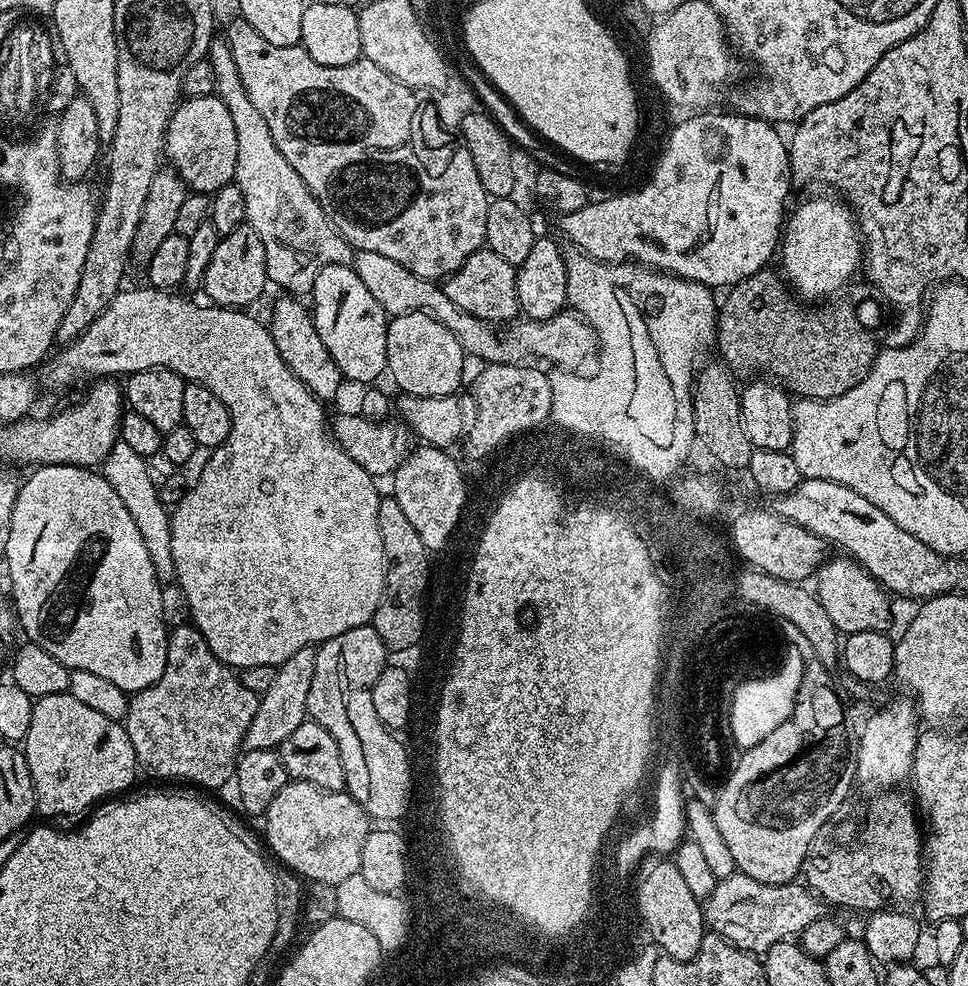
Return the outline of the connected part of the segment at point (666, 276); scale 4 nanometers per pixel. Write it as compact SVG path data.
M635 262L618 264L604 263L604 272L612 274L612 282L624 284L632 290L638 300L644 300L650 332L660 350L662 362L668 370L668 376L674 384L674 394L678 400L677 422L670 424L670 445L679 447L683 443L694 442L694 422L692 421L692 386L694 383L694 367L692 368L692 352L700 352L704 343L711 341L714 336L714 317L718 312L718 300L715 300L713 289L707 284L699 284L693 280L683 280L671 272L658 272Z

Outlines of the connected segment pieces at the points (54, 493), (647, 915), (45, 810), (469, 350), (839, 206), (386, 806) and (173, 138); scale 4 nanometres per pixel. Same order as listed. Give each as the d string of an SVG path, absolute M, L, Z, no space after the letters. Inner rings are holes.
M45 464L33 472L36 473L20 485L20 492L16 496L10 518L10 538L2 554L3 559L8 559L8 580L12 583L10 600L14 605L14 616L15 619L16 616L20 619L20 624L28 635L25 637L31 643L42 646L42 650L54 654L54 658L58 658L58 662L65 664L69 670L74 668L90 670L93 674L99 674L109 682L114 682L114 686L118 686L123 692L135 694L154 686L154 682L162 678L162 670L166 670L170 628L164 619L164 593L154 574L154 565L150 563L146 542L142 542L142 534L138 534L134 518L130 518L130 510L126 510L114 486L110 486L104 475L92 468L79 468L73 464Z
M668 858L661 859L635 885L638 910L646 920L651 943L663 955L675 960L692 960L702 946L706 934L704 910L701 901L690 894L678 866Z
M68 692L42 696L33 703L30 730L22 741L22 751L34 786L36 812L44 816L87 813L93 806L127 793L124 791L135 782L138 773L134 746L130 746L128 731L124 729L123 723L106 718L106 714L98 714L98 710L90 710L90 706L78 702L78 698Z
M374 250L356 252L350 267L356 271L358 278L362 278L366 290L370 290L378 306L382 306L382 310L388 313L389 317L401 316L407 312L426 312L438 322L442 322L442 326L446 326L446 330L450 330L454 338L458 338L465 354L469 357L477 356L478 359L484 360L480 362L485 365L519 364L531 361L528 359L533 356L536 359L533 361L549 360L550 363L556 364L552 366L560 370L580 370L583 369L580 368L583 364L591 361L593 363L597 359L598 354L587 344L580 344L578 347L574 342L564 342L576 332L575 311L559 312L549 320L517 319L503 329L505 330L503 336L499 327L489 324L487 320L479 320L477 316L471 316L466 310L462 310L462 306L454 306L454 302L446 298L443 287L437 281L418 278L418 274L406 270L406 266L401 266L399 262L393 262L391 258L386 258ZM549 338L554 339L555 342L547 346Z
M812 196L802 201L796 212L787 213L782 228L778 245L779 267L791 291L804 302L835 297L839 293L836 291L858 272L862 264L862 236L853 209L843 199L832 196Z
M371 623L324 641L316 648L314 682L310 682L308 699L311 720L318 722L318 726L338 742L348 795L355 798L364 813L376 822L396 822L392 820L407 817L413 799L408 789L404 754L400 751L405 741L396 737L399 735L385 726L378 718L378 710L374 710L372 687L386 666L384 659L387 656L390 656L389 649L384 647L378 630L374 630Z
M211 94L189 96L177 103L164 132L162 152L167 163L192 192L211 194L222 186L233 183L238 162L238 134L234 130L230 110L226 110L226 102Z

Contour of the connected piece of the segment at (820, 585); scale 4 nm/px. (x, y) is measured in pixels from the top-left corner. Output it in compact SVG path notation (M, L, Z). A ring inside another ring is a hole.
M840 554L837 560L825 559L816 569L814 591L822 602L822 610L830 614L837 633L849 632L888 632L892 620L892 608L888 605L889 593L868 573L867 570L847 555Z

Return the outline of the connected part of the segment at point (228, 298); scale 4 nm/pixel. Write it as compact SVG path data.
M247 222L238 226L238 230L230 230L230 234L221 236L214 250L214 258L210 258L210 266L206 266L202 289L209 296L213 305L221 308L247 309L264 292L264 284L269 283L266 270L266 250L262 246L262 238Z

